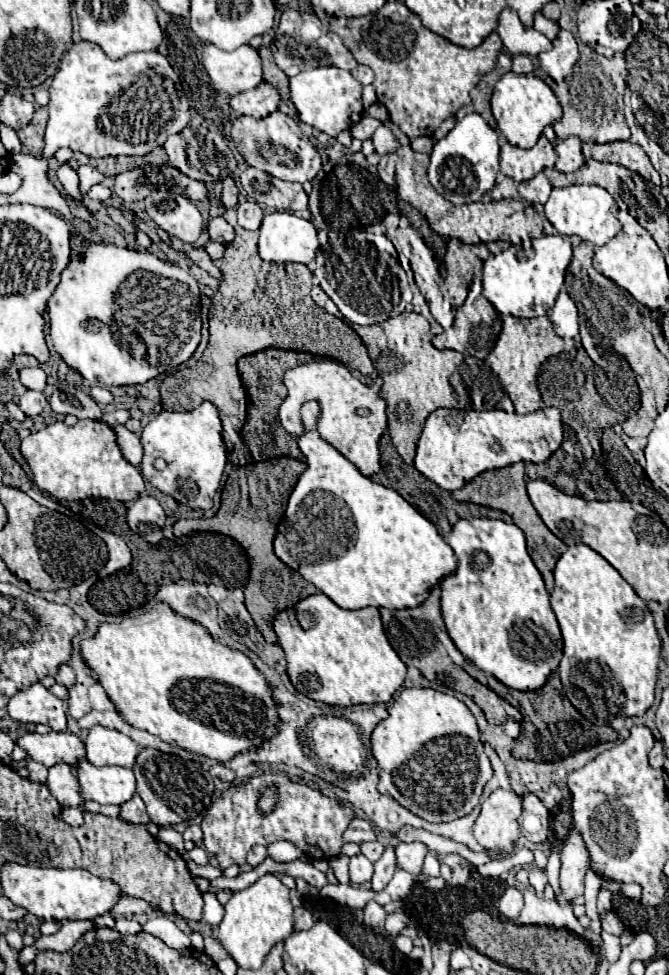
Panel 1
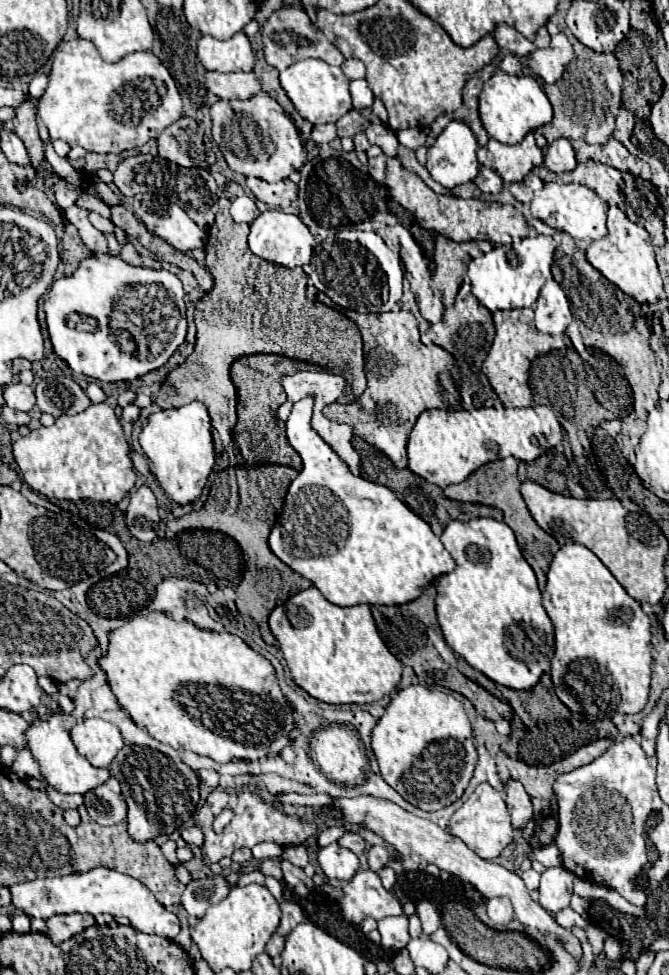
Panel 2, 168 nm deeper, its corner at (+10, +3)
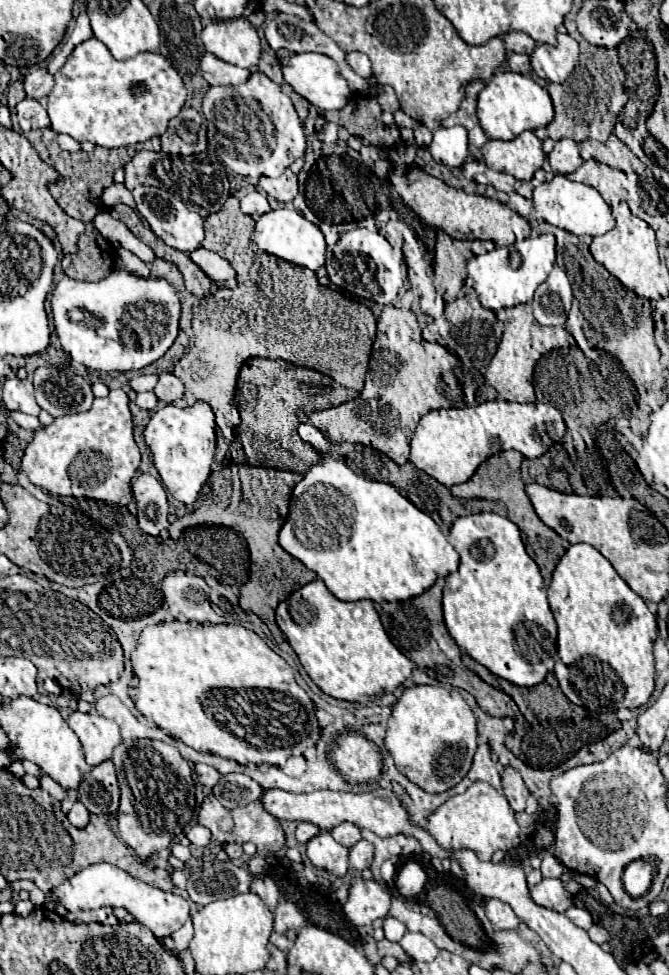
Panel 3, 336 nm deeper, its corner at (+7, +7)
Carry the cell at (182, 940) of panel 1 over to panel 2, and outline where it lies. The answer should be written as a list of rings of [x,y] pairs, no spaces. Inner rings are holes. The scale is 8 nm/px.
[[[94,868],[86,874],[70,874],[60,878],[38,878],[28,880],[24,884],[10,886],[12,904],[34,916],[48,920],[54,914],[72,914],[72,912],[86,912],[86,914],[112,914],[112,916],[126,916],[130,925],[146,934],[156,934],[168,940],[174,940],[180,932],[180,920],[174,912],[166,910],[154,894],[136,878],[110,870],[110,868]]]

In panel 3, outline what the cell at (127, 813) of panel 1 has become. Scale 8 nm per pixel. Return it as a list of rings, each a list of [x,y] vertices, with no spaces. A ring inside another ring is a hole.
[[[111,760],[101,762],[79,784],[79,800],[91,814],[115,814],[119,808],[119,784]]]

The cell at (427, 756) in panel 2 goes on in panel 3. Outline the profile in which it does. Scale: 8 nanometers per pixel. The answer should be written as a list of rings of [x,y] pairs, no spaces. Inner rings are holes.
[[[415,684],[403,690],[393,706],[385,748],[403,776],[429,794],[441,794],[457,786],[471,770],[477,748],[477,722],[457,690]]]

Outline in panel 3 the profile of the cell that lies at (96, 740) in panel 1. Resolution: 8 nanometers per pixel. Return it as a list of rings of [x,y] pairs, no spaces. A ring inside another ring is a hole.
[[[73,712],[67,718],[67,724],[79,736],[89,766],[97,766],[109,760],[113,748],[121,744],[119,726],[113,720],[107,720],[99,714]]]

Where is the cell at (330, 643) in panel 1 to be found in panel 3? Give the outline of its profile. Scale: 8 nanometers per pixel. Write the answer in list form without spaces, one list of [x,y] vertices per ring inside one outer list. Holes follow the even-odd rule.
[[[321,580],[309,582],[281,602],[277,606],[277,624],[309,678],[337,700],[365,702],[369,696],[393,692],[411,676],[413,662],[393,646],[373,602],[343,602]]]

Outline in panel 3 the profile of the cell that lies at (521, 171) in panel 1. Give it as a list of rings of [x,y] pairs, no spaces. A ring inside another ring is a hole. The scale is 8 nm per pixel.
[[[527,130],[513,140],[487,140],[481,148],[483,160],[489,168],[497,172],[507,172],[517,180],[531,180],[533,172],[545,162],[545,152],[541,150],[541,140],[535,132]]]

